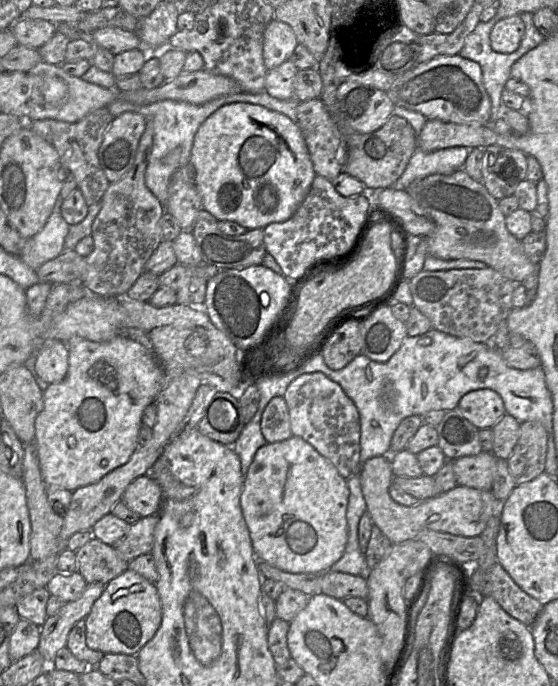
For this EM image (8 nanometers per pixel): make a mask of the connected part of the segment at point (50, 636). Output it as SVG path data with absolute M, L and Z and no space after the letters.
M88 584L77 599L63 603L54 615L46 618L41 626L37 651L43 656L47 665L53 666L56 654L66 647L70 630L79 620L86 618L94 602L104 591L105 585Z

